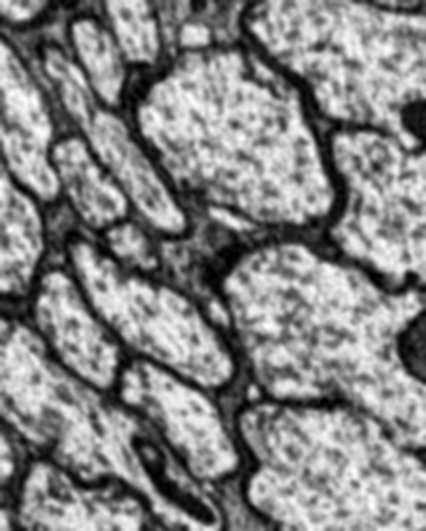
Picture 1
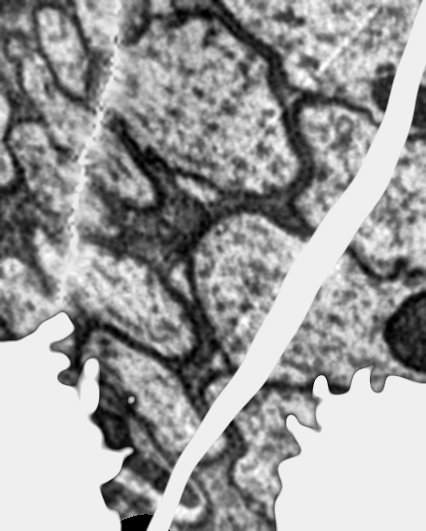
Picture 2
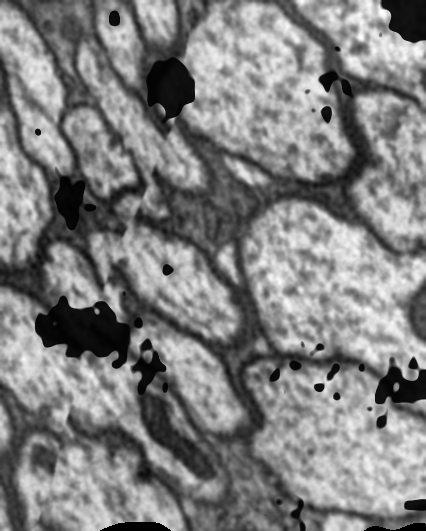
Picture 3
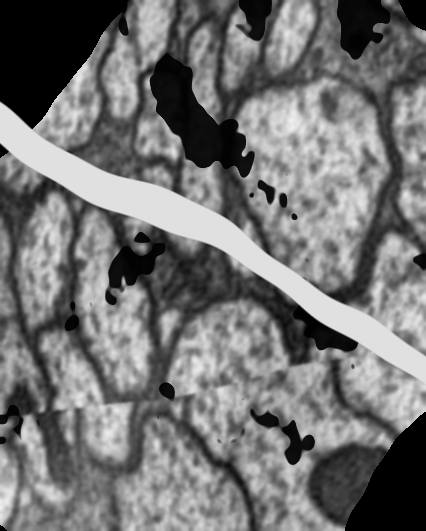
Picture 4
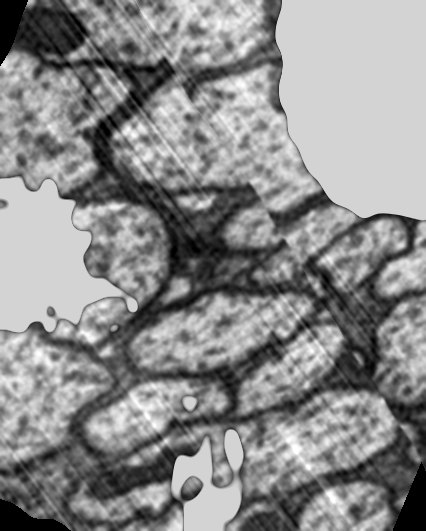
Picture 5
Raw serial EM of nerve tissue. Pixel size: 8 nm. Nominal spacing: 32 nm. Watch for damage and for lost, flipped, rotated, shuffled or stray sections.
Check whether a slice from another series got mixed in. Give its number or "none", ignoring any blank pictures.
none

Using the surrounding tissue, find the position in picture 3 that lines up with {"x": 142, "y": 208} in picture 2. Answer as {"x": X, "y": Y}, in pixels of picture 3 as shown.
{"x": 189, "y": 188}

